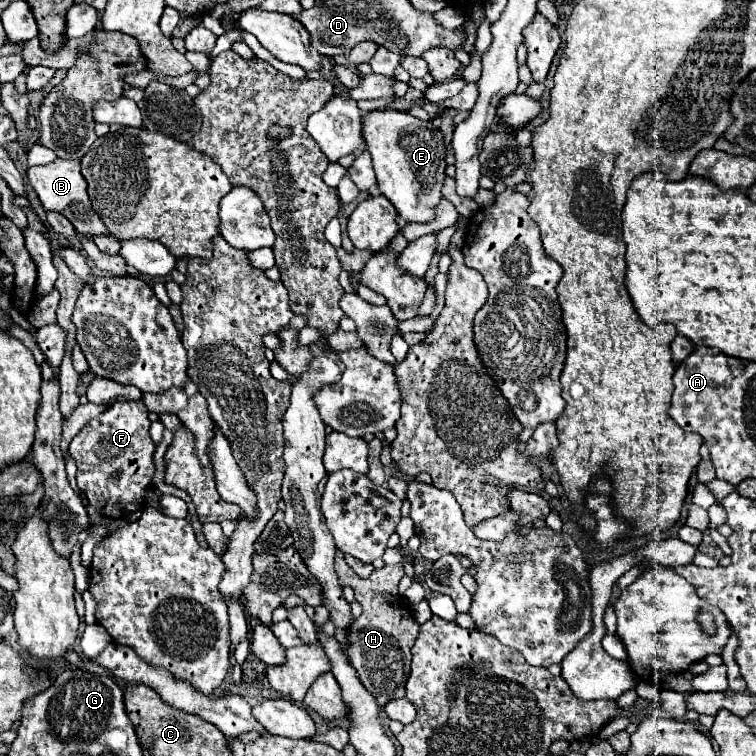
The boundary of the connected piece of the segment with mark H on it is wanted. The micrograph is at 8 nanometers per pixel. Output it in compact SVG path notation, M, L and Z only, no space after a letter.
M343 552L335 554L335 572L341 586L355 590L355 600L361 604L363 614L349 626L349 660L355 666L363 686L385 706L393 698L405 696L405 684L411 670L411 646L419 634L419 624L411 610L403 610L403 598L397 594L397 584L405 576L403 566L383 566L373 570L369 578L359 578L343 560Z

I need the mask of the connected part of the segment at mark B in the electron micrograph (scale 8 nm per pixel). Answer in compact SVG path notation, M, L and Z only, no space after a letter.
M57 158L55 162L45 164L45 166L33 166L27 170L27 180L33 186L33 190L37 192L43 210L45 212L61 212L75 226L77 234L89 234L89 236L109 234L105 230L105 224L101 222L101 218L91 208L91 202L87 196L87 182L81 176L79 160Z

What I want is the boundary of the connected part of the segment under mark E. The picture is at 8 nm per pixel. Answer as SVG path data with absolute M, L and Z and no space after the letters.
M375 110L363 118L363 138L373 158L377 186L383 196L391 200L399 216L407 222L433 222L435 208L441 202L441 188L445 180L445 142L443 132L431 120L419 120L409 112Z

